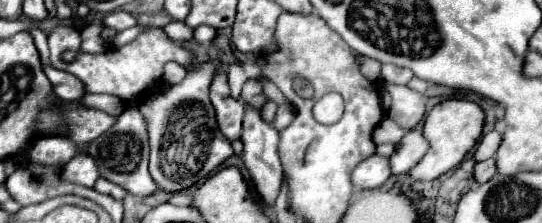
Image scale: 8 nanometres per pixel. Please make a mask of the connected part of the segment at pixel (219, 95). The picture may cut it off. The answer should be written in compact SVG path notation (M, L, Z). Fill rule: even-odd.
M218 70L216 78L210 86L210 100L216 110L216 120L218 120L220 132L226 136L228 142L238 140L240 130L242 130L242 120L244 120L244 106L230 96L224 70Z

